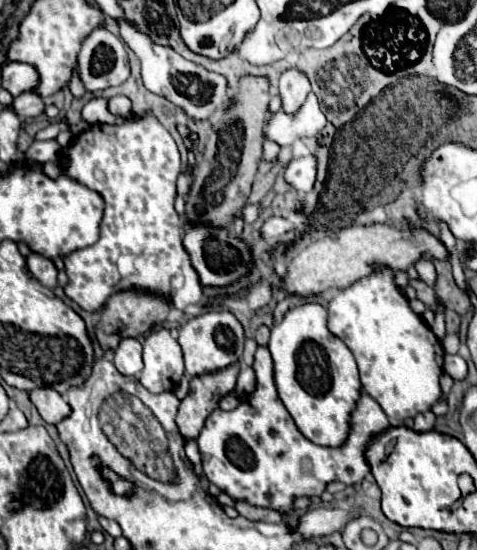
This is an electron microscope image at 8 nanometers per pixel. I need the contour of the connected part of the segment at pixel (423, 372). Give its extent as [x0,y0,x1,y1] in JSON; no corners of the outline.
[328,268,444,426]

